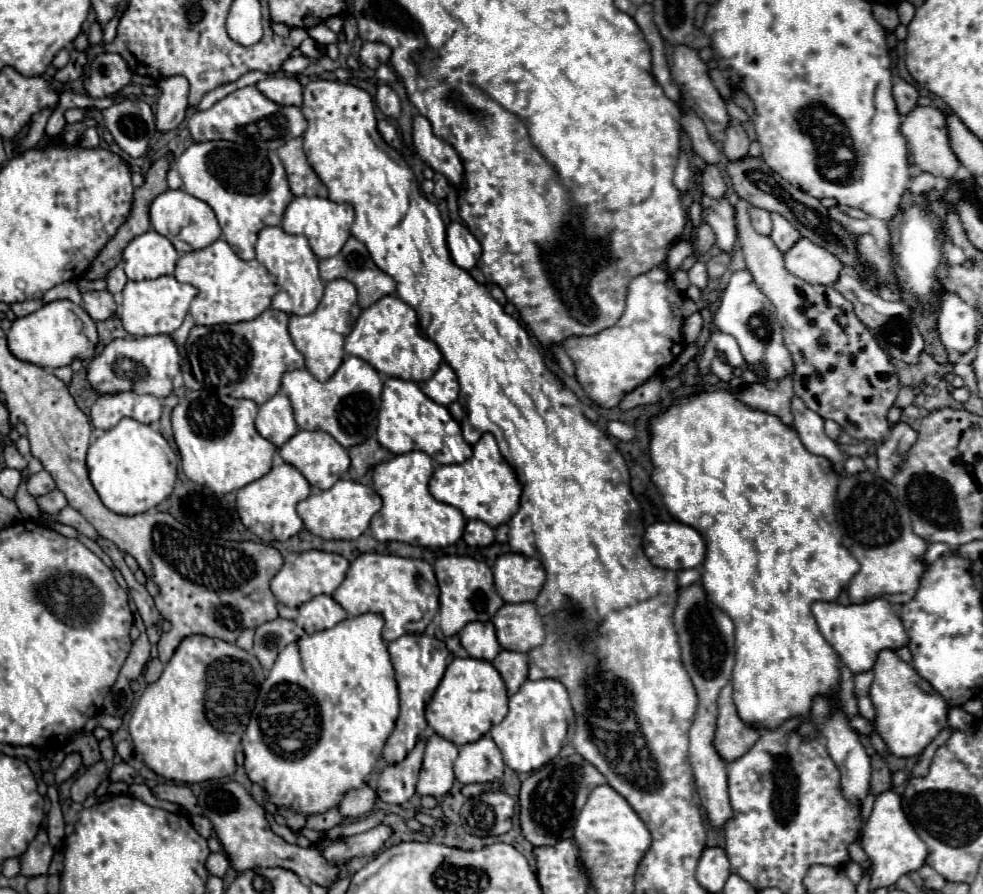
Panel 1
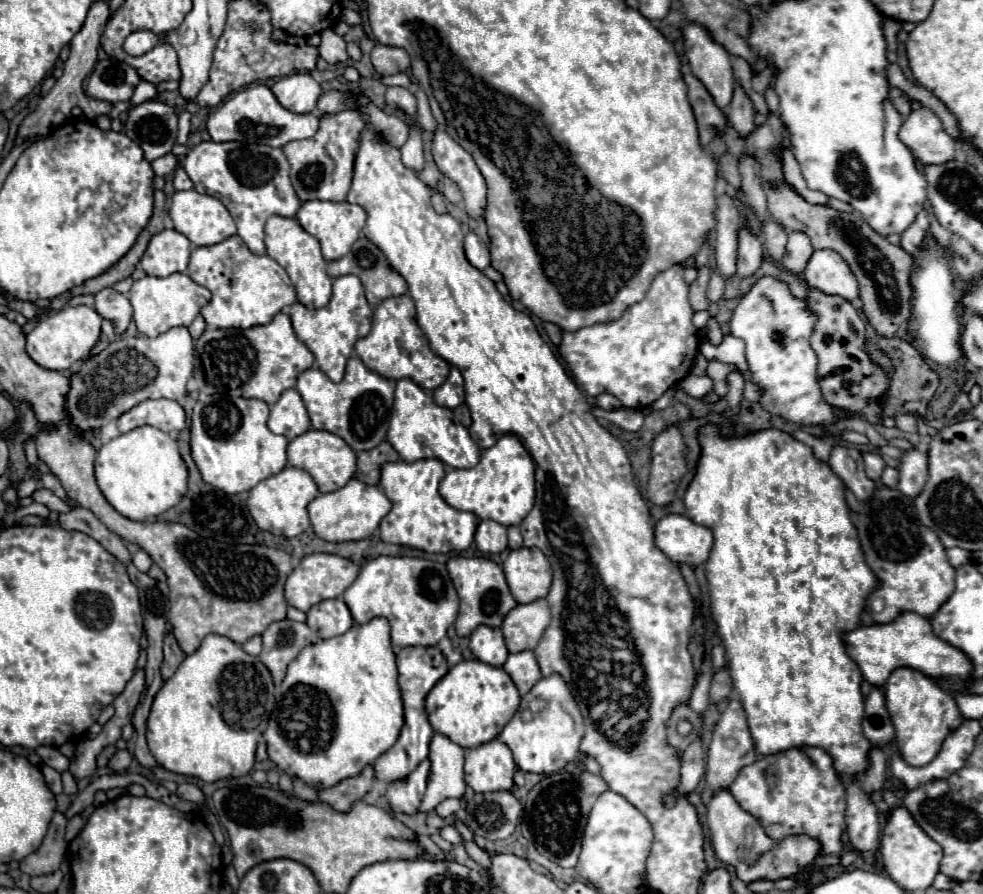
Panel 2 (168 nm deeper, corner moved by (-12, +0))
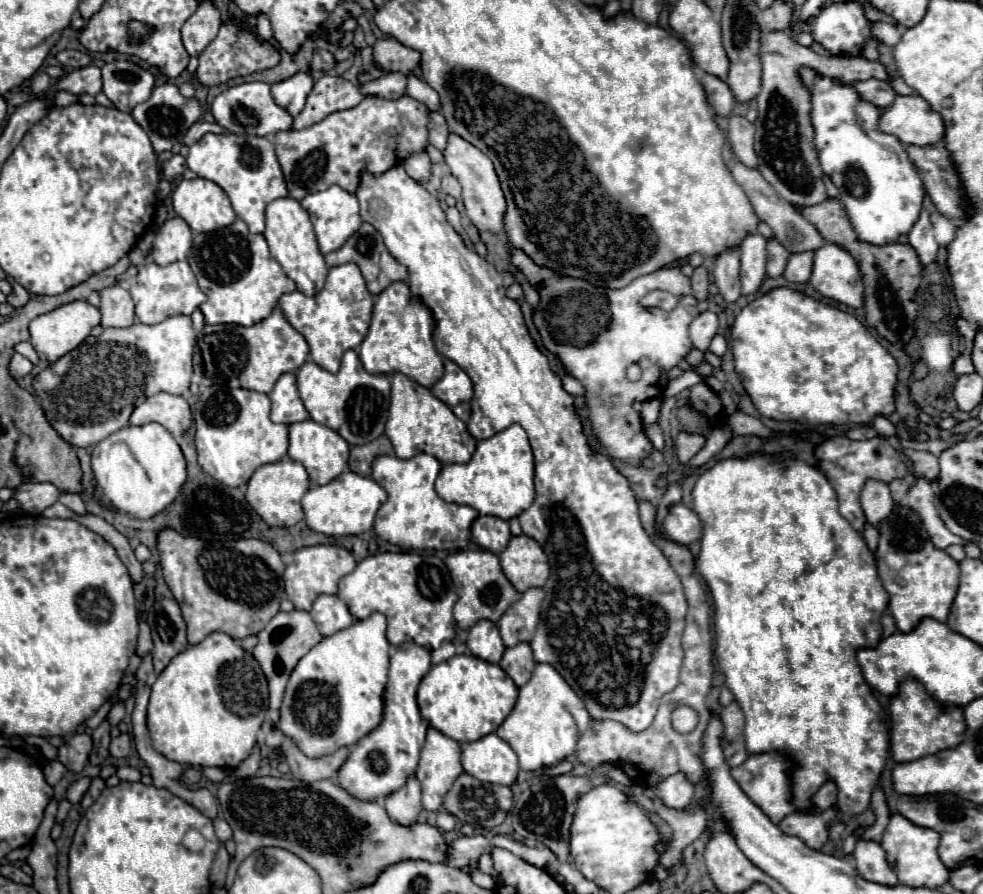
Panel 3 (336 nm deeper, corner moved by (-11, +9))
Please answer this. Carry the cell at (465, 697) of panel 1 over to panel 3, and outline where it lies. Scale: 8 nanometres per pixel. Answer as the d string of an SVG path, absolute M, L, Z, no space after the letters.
M454 655L452 659L434 665L418 687L418 707L424 721L460 743L496 731L512 711L516 697L518 687L502 667L474 655Z

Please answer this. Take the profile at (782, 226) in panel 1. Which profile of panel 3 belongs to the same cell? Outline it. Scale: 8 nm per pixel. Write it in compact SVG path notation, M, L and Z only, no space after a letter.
M800 251L800 253L790 253L786 269L784 269L784 277L792 283L802 283L810 279L810 271L812 271L812 259L814 259L814 251Z

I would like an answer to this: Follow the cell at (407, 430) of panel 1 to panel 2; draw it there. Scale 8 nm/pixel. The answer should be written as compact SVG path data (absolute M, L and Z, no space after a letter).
M401 378L395 386L395 404L387 442L399 452L401 460L415 462L421 458L437 458L451 468L473 468L479 462L479 448L471 440L467 428L453 420L451 410L435 404L433 396L409 378Z

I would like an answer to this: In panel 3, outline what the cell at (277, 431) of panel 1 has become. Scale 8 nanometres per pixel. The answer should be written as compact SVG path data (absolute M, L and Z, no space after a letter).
M284 373L272 393L270 393L270 401L272 401L272 411L270 411L270 419L274 423L284 423L284 425L290 425L290 423L298 423L298 421L304 421L308 417L306 409L304 409L304 403L298 395L298 389L296 389L296 377L294 373Z

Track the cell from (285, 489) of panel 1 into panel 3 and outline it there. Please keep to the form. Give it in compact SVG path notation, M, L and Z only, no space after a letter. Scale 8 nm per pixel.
M280 459L276 463L266 463L262 467L258 467L252 475L252 479L248 481L248 489L246 489L246 501L250 503L250 507L268 523L268 525L276 525L276 527L292 527L298 521L304 519L304 511L302 511L302 495L310 489L310 477L304 469L302 463L298 461L290 461L290 459Z

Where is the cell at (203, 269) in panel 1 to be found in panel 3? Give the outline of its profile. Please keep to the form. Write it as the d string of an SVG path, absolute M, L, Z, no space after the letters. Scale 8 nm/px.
M234 221L232 225L212 233L194 235L188 265L208 297L208 301L200 305L200 311L210 325L236 323L250 327L272 313L280 295L296 291L296 283L270 255L264 235L252 235L242 221Z

